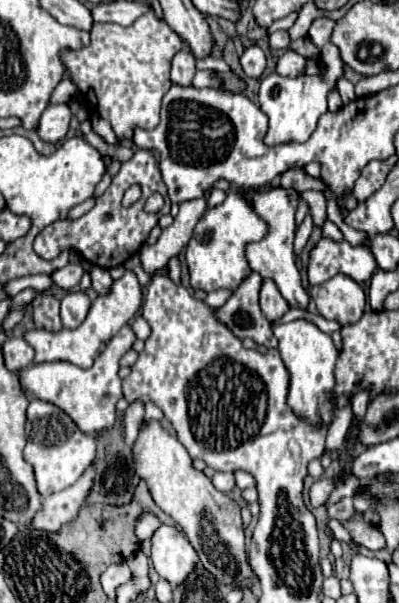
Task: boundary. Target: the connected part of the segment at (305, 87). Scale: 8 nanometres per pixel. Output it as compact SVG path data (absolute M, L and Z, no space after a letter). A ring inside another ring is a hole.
M320 17L320 19L312 21L310 31L308 31L308 39L320 51L320 63L322 63L322 73L320 75L312 75L312 77L298 75L294 79L288 79L288 77L272 73L272 75L268 75L260 81L260 93L258 93L260 109L270 119L270 129L268 129L266 139L264 139L268 145L308 141L310 135L314 133L316 125L318 125L318 119L326 113L328 93L332 89L336 89L336 83L338 83L338 79L344 77L344 67L346 67L342 57L340 57L340 49L330 41L334 25L336 25L336 21L332 21L328 17Z

